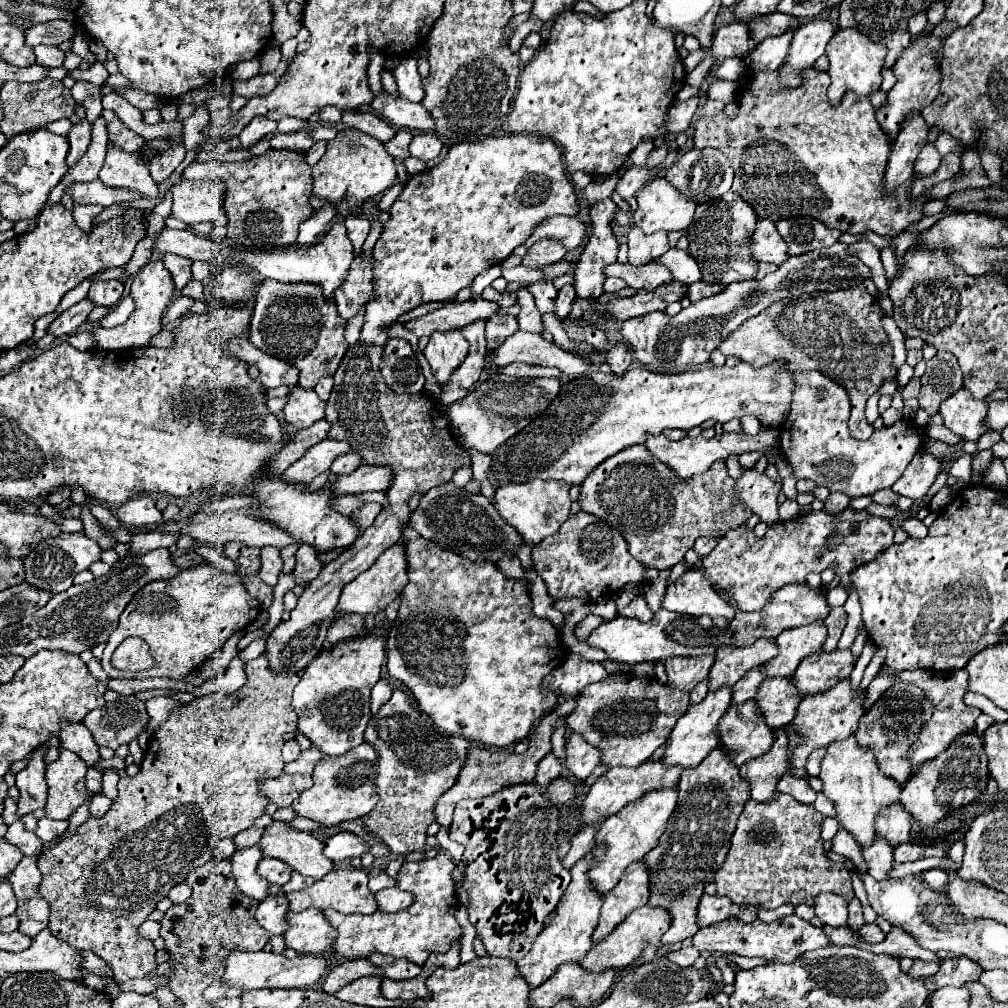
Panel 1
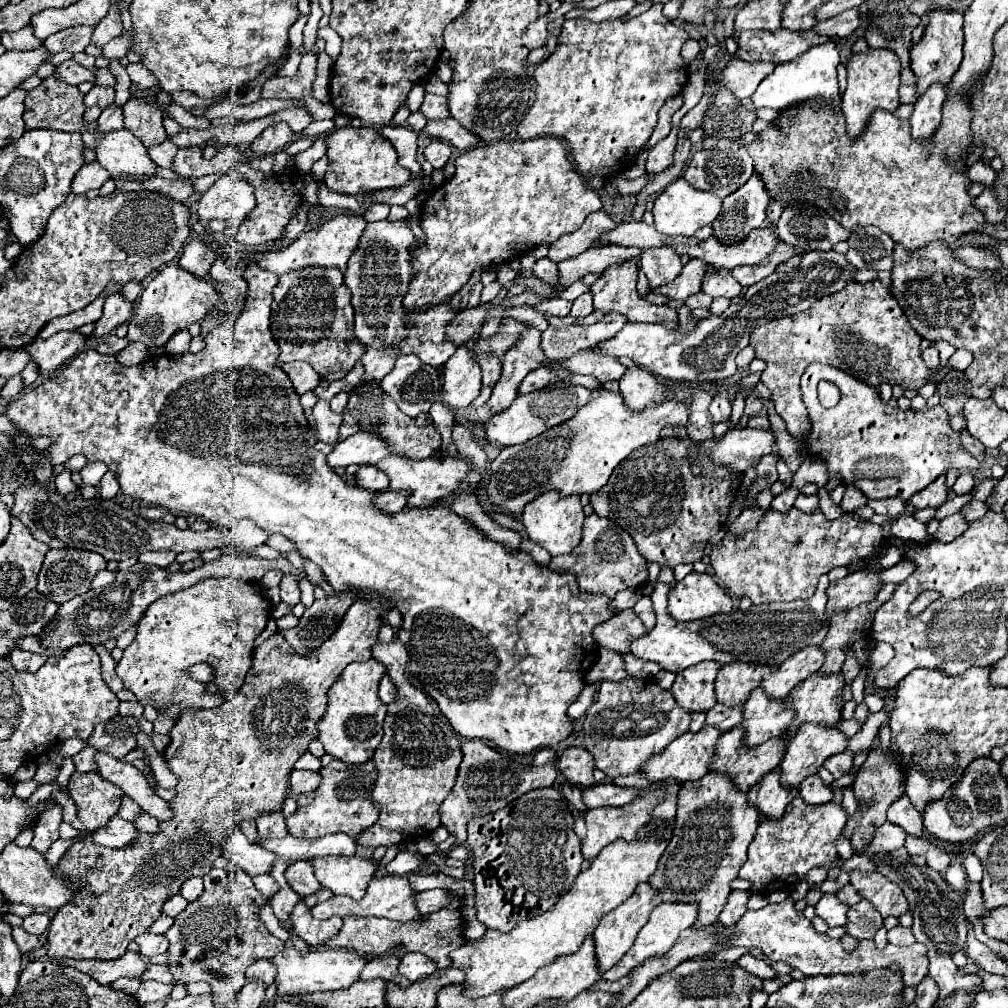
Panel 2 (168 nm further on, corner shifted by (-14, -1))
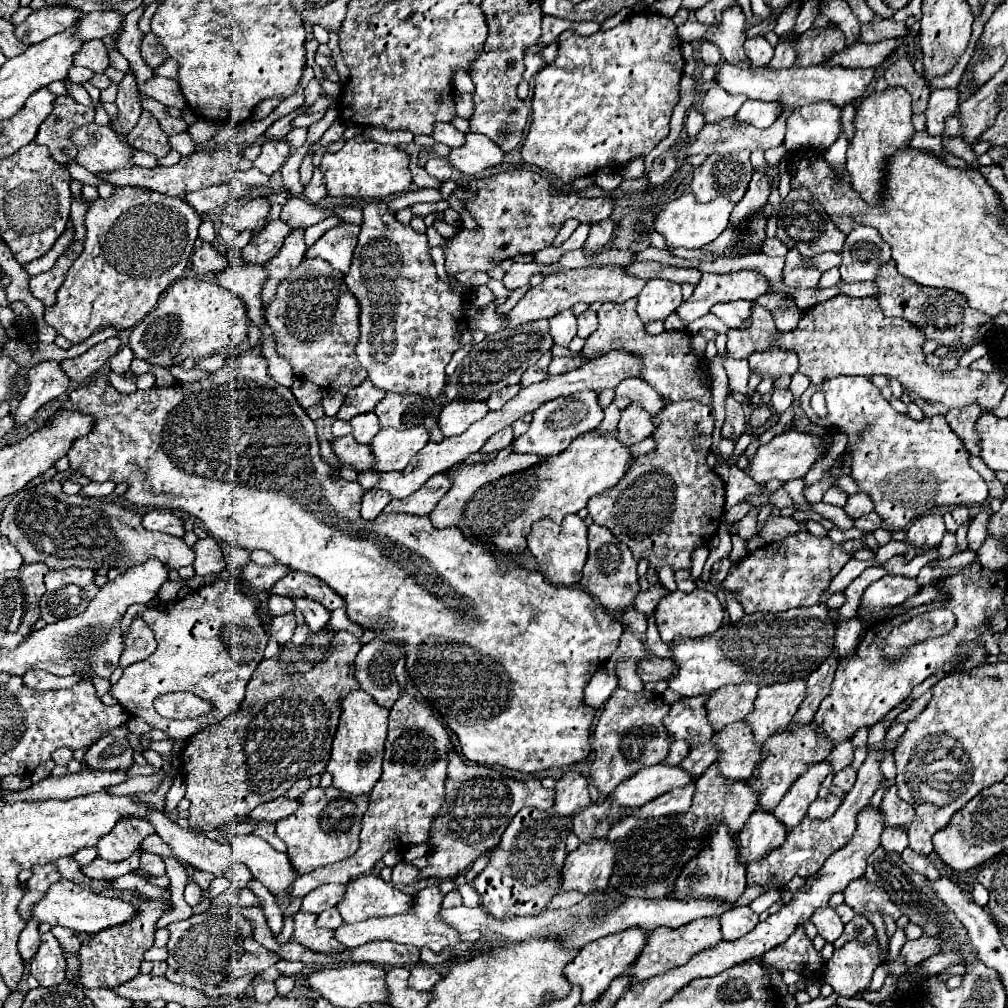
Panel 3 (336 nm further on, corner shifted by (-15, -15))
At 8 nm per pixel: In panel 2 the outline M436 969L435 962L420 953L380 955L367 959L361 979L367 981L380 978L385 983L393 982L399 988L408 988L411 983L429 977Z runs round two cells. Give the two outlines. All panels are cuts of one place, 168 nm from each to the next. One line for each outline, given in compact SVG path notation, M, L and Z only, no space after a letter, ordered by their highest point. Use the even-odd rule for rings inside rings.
M404 953L398 966L399 973L411 983L421 981L436 971L437 965L426 955L420 953Z
M380 955L375 958L367 959L363 966L361 979L363 981L380 978L383 982L393 982L399 988L411 986L410 980L399 973L398 966L401 960L399 955Z

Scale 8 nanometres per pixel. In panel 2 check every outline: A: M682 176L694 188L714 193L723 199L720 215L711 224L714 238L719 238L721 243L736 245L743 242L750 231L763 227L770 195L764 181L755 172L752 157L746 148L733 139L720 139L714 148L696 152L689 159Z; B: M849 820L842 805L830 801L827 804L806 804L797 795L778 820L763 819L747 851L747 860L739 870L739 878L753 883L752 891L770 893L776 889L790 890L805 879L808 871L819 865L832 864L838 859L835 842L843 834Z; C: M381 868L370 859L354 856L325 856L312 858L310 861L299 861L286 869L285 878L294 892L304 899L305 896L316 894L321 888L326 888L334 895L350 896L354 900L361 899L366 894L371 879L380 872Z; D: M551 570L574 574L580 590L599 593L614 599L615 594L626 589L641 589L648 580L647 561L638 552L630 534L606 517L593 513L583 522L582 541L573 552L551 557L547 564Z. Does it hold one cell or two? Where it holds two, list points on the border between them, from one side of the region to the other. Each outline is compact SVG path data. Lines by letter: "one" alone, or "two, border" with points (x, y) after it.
A: two, border (754, 171), (741, 185), (723, 199)
B: one
C: two, border (310, 861), (316, 879), (323, 887)
D: one

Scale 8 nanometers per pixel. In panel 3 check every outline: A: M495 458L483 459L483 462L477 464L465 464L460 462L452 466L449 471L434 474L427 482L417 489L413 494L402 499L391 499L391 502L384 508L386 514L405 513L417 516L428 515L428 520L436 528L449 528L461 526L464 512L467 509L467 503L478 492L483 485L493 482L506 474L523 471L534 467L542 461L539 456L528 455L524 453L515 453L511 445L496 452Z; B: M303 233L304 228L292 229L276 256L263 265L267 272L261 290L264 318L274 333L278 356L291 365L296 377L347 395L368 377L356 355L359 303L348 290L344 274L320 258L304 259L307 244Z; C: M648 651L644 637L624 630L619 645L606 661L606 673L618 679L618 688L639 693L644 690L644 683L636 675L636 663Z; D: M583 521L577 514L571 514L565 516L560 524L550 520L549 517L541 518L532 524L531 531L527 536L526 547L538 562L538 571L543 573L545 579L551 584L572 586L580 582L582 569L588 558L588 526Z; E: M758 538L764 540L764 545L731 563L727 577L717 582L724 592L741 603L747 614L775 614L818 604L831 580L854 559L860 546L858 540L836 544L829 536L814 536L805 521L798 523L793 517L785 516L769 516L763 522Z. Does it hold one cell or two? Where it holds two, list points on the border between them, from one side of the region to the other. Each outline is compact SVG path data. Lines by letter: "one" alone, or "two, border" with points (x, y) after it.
A: two, border (447, 471), (446, 475), (450, 486), (428, 515)
B: two, border (304, 259), (276, 287), (274, 297), (264, 306)
C: one
D: one
E: two, border (799, 523), (798, 530), (788, 533), (780, 539), (764, 543)

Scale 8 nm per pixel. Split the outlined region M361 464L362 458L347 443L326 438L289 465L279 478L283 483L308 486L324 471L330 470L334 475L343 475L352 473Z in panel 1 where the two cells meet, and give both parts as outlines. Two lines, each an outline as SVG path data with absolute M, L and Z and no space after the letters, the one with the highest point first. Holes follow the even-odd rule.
M323 439L308 449L298 461L289 465L279 478L283 483L308 486L321 473L330 470L336 457L348 452L353 452L353 449L347 443Z
M356 452L343 453L342 456L336 457L330 467L331 473L334 475L343 475L352 473L361 464L363 464L362 458L360 458Z

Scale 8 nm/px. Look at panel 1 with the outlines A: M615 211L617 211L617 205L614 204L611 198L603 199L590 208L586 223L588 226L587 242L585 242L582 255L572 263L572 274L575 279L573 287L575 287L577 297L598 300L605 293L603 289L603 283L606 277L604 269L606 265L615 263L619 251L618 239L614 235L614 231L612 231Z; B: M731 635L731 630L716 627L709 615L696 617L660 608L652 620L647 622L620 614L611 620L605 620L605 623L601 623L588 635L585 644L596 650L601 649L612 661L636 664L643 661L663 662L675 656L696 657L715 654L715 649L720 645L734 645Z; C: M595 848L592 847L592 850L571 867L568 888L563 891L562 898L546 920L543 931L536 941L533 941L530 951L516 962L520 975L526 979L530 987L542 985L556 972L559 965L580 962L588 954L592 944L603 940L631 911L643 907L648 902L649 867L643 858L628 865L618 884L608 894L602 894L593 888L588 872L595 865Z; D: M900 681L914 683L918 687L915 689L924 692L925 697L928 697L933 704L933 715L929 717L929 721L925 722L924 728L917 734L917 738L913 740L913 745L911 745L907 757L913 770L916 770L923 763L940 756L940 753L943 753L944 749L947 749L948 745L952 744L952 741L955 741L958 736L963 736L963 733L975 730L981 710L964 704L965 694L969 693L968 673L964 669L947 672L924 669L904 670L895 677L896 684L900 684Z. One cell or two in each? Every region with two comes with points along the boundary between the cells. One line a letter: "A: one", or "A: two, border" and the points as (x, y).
A: one
B: one
C: two, border (605, 894), (600, 906), (596, 926), (591, 935), (593, 943)
D: one

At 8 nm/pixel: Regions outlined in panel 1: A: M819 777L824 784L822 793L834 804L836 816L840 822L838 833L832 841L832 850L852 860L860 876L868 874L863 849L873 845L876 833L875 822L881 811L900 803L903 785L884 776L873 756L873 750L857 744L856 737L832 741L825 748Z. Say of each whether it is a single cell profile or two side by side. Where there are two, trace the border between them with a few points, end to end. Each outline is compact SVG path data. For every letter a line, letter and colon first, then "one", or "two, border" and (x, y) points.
A: two, border (840, 826), (852, 838), (862, 850)

